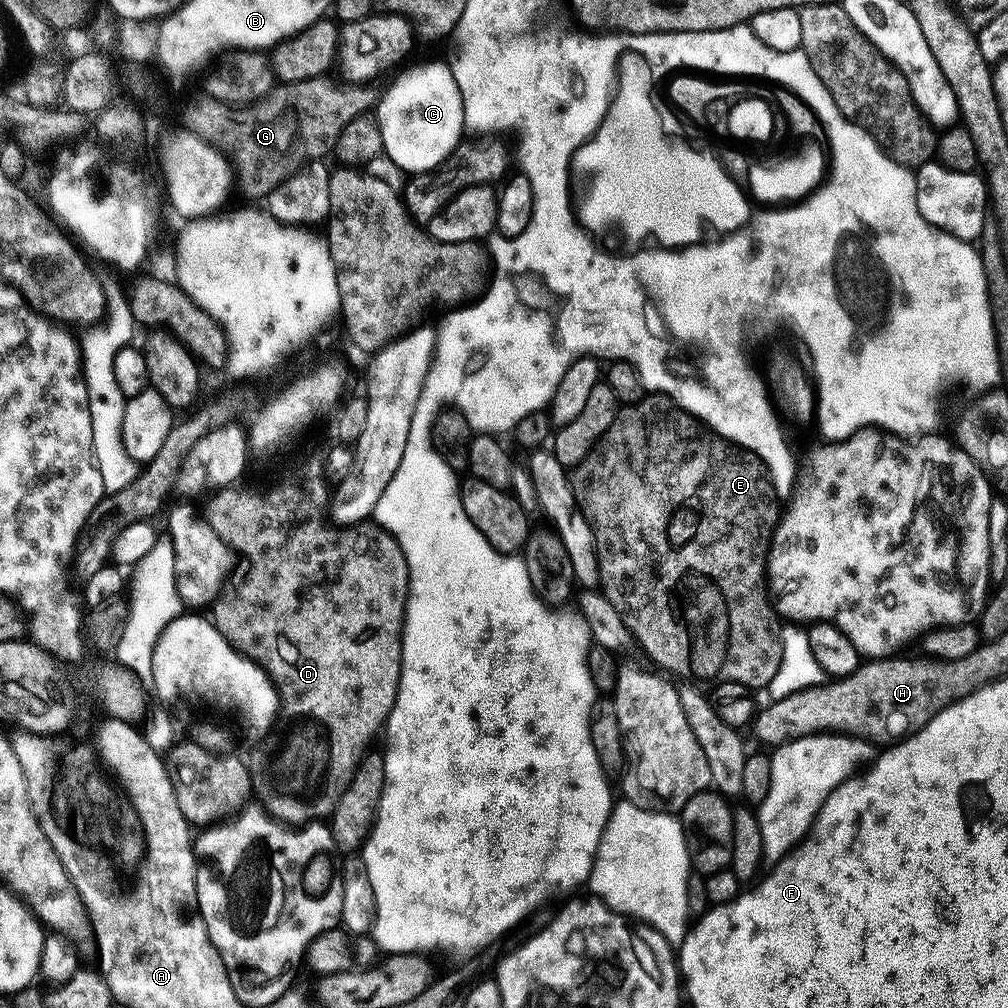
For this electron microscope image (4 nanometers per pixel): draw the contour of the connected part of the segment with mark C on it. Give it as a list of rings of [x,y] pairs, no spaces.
[[[447,63],[416,64],[408,68],[385,92],[380,105],[374,108],[378,126],[382,130],[383,155],[393,160],[395,167],[404,174],[431,172],[435,170],[447,156],[462,143],[465,135],[464,99],[460,93],[458,82],[454,82],[454,74]]]

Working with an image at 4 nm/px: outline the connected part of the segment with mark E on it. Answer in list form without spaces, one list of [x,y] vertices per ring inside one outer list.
[[[646,394],[637,404],[621,407],[614,422],[610,422],[610,430],[606,430],[606,434],[602,434],[590,454],[586,454],[586,458],[582,458],[582,462],[571,469],[570,483],[575,507],[583,512],[596,534],[596,555],[600,557],[600,580],[606,588],[605,595],[614,610],[618,610],[622,622],[628,624],[633,639],[648,651],[650,659],[661,664],[665,673],[677,672],[678,675],[684,676],[680,678],[691,678],[696,682],[734,682],[749,690],[755,690],[764,688],[767,684],[769,687],[775,681],[778,666],[782,662],[784,637],[782,627],[780,628],[781,621],[770,599],[766,573],[772,533],[776,531],[782,515],[782,500],[780,504],[779,498],[776,497],[778,488],[776,484],[772,485],[774,480],[767,464],[763,464],[753,452],[744,456],[744,452],[728,448],[728,440],[716,440],[716,436],[708,436],[708,432],[700,428],[696,417],[684,408],[679,408],[670,397]]]

